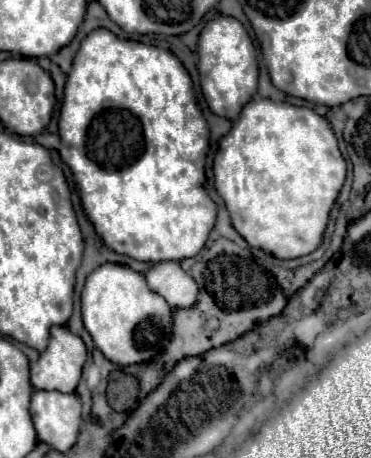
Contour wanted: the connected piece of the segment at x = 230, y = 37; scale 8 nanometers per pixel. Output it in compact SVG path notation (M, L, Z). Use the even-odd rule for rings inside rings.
M217 16L205 24L205 28L199 34L199 82L201 92L211 108L213 114L235 120L241 112L241 108L253 98L257 90L257 58L253 42L243 28L243 24L231 16Z

